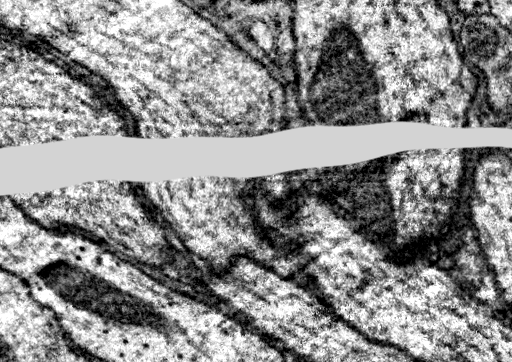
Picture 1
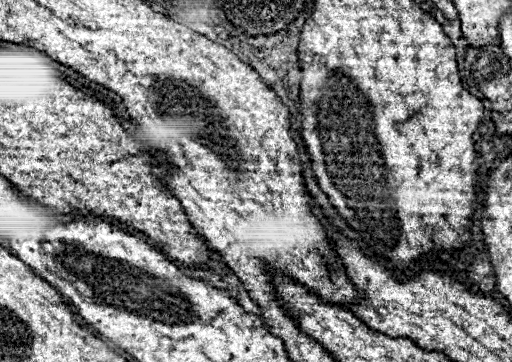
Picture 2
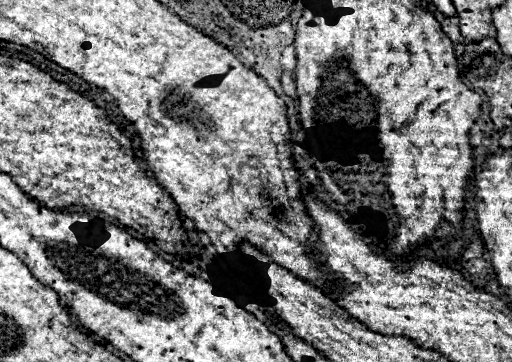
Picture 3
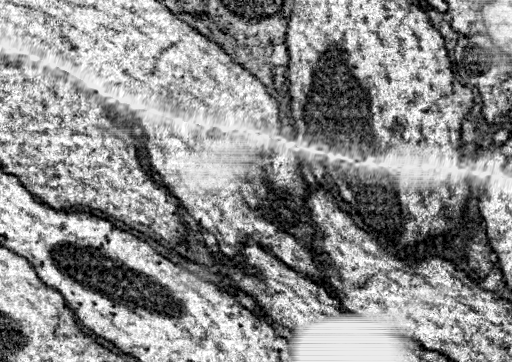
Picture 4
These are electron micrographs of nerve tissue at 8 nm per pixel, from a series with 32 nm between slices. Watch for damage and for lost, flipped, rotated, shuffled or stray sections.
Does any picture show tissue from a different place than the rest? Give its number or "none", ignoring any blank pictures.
none

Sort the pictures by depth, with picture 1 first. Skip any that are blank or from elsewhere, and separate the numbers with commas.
1, 4, 3, 2

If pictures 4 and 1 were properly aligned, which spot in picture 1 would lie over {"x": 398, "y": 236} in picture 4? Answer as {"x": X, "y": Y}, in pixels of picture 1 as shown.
{"x": 391, "y": 243}

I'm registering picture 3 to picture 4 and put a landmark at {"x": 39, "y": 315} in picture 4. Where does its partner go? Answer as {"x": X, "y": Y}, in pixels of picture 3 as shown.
{"x": 32, "y": 313}

